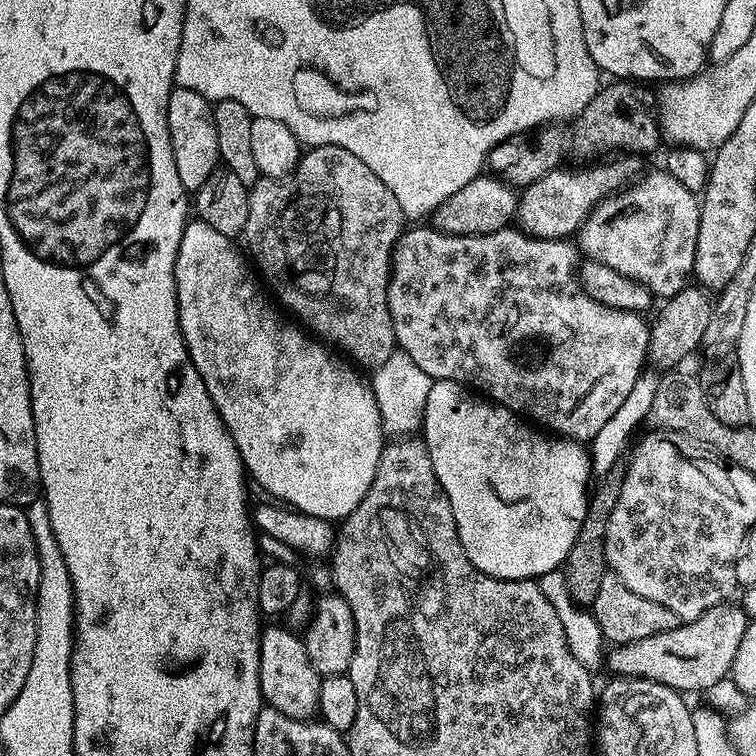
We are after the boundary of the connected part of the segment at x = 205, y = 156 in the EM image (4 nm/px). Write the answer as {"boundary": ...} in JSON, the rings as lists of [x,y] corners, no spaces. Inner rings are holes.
{"boundary":[[[173,87],[168,95],[168,133],[174,154],[174,166],[185,193],[194,194],[221,163],[218,130],[212,117],[213,105],[194,88]]]}

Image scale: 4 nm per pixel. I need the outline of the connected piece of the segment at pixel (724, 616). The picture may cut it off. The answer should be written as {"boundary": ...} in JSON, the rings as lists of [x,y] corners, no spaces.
{"boundary":[[[732,603],[710,606],[706,614],[677,623],[675,628],[665,632],[650,634],[650,638],[638,638],[638,642],[615,645],[607,653],[606,668],[608,664],[609,670],[617,677],[653,680],[681,694],[707,693],[731,671],[738,642],[748,629],[749,613],[739,603]]]}

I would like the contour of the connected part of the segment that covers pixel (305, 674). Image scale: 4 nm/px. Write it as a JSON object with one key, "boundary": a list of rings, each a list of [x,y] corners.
{"boundary":[[[268,627],[261,631],[258,678],[260,695],[267,707],[294,720],[308,720],[316,712],[316,695],[320,689],[321,677],[308,663],[304,641],[297,633],[295,636],[284,628]]]}

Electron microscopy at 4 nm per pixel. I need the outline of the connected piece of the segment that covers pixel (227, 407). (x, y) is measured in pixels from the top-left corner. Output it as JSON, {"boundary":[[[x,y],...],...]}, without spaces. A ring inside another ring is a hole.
{"boundary":[[[199,218],[189,219],[184,225],[184,233],[180,239],[174,266],[174,282],[176,283],[176,317],[180,323],[180,333],[184,339],[188,356],[210,394],[216,412],[228,428],[230,438],[238,450],[245,473],[250,477],[251,483],[253,480],[262,491],[272,495],[269,497],[273,501],[283,502],[289,509],[305,512],[319,520],[342,522],[356,509],[358,502],[362,502],[362,498],[370,490],[370,486],[374,482],[376,467],[380,461],[380,451],[383,450],[386,443],[386,433],[380,423],[380,411],[376,405],[376,397],[372,395],[371,387],[365,381],[364,384],[360,381],[360,376],[356,373],[359,371],[355,367],[349,366],[343,359],[333,355],[323,343],[317,342],[311,335],[301,331],[299,327],[291,328],[288,324],[279,324],[272,316],[263,316],[254,305],[248,304],[248,268],[244,265],[245,257],[242,252],[242,257],[240,257],[239,250],[232,244],[235,243],[229,237],[218,234],[218,230],[214,230],[212,226],[202,222]]]}

